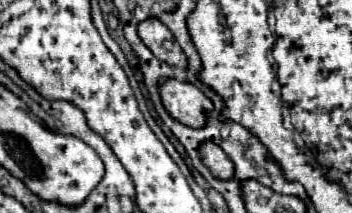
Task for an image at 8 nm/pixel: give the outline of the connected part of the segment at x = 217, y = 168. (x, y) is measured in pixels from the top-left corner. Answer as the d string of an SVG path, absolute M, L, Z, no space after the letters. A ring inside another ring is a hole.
M203 142L201 148L201 160L203 164L211 170L211 174L215 178L221 178L221 180L229 180L233 176L233 162L229 160L229 156L213 142Z

